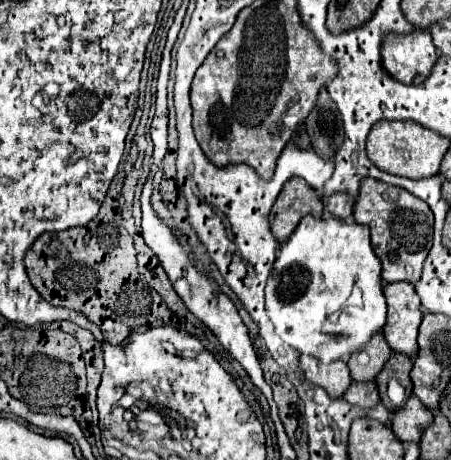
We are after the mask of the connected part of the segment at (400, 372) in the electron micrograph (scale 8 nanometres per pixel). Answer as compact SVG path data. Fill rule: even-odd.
M393 354L389 358L389 362L385 364L385 368L379 372L381 376L377 376L377 388L379 388L379 396L381 396L381 402L387 410L393 410L391 402L389 402L389 396L387 396L387 382L389 378L409 378L409 372L413 368L413 362L409 360L409 356L405 354Z

